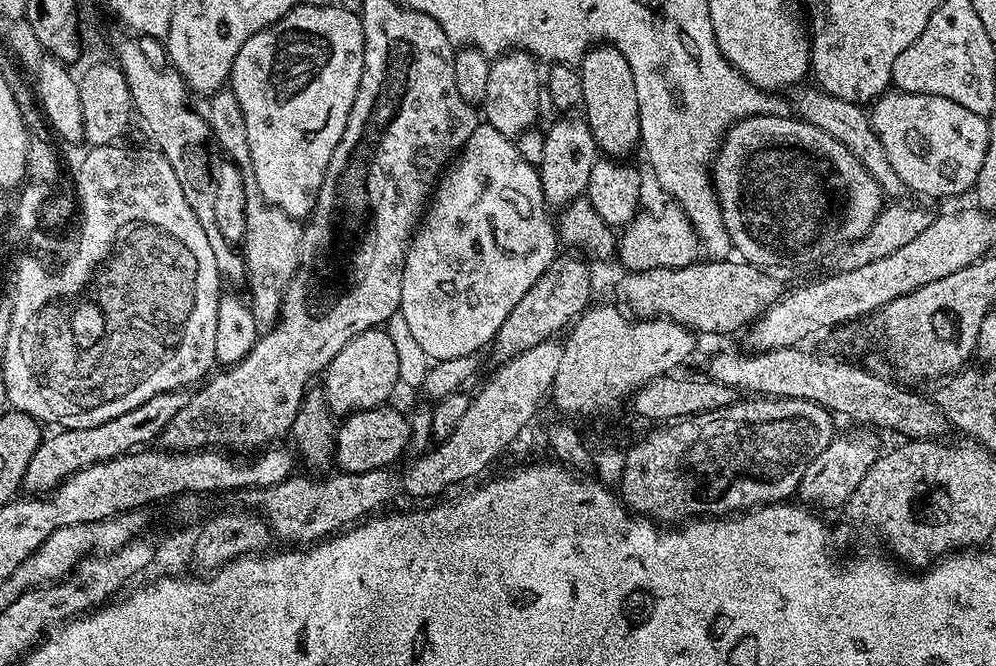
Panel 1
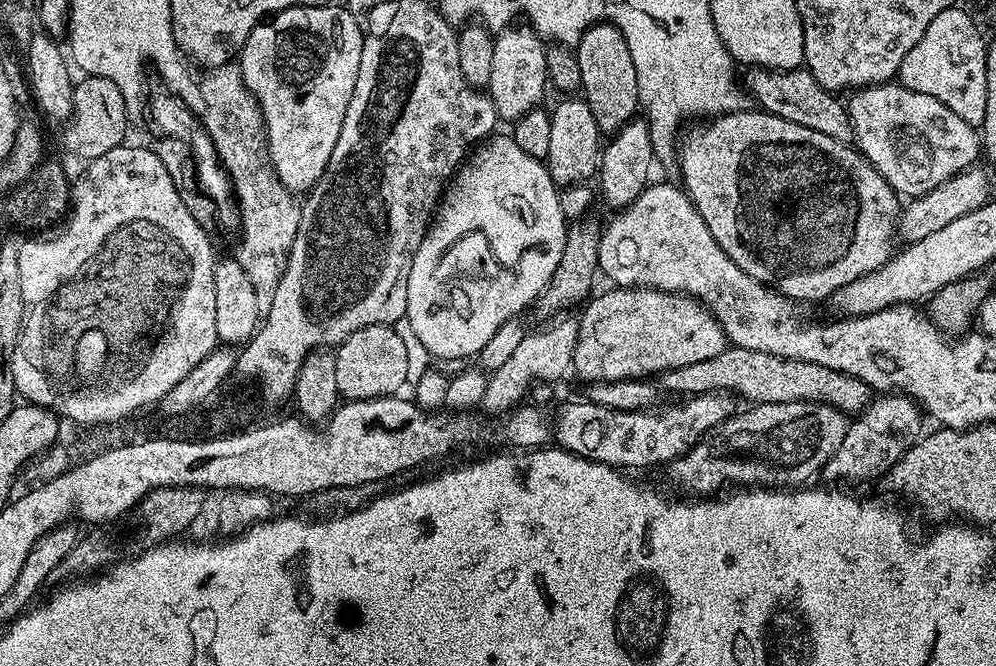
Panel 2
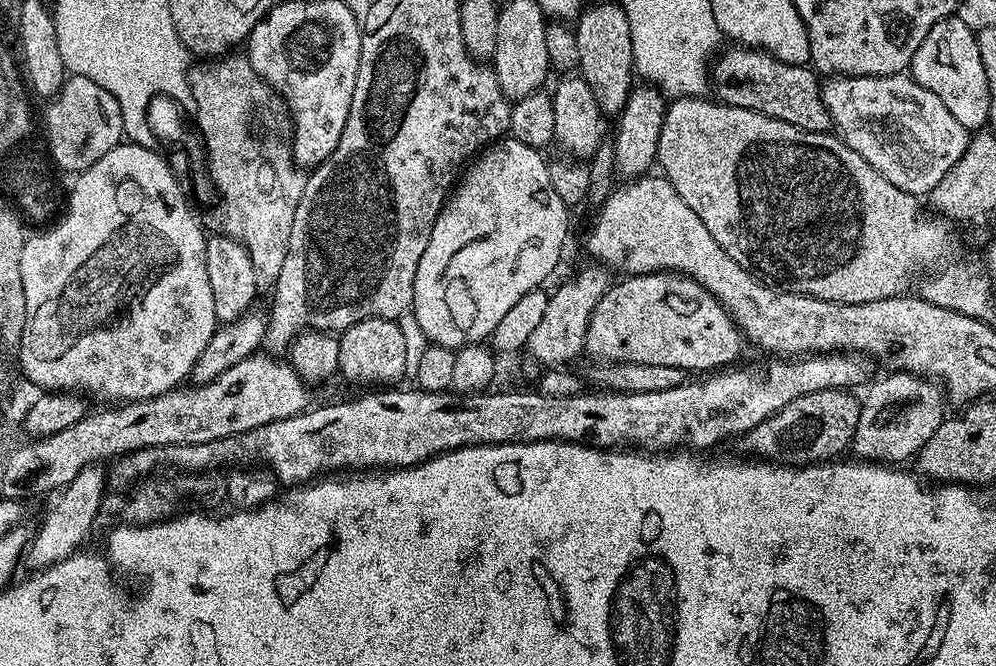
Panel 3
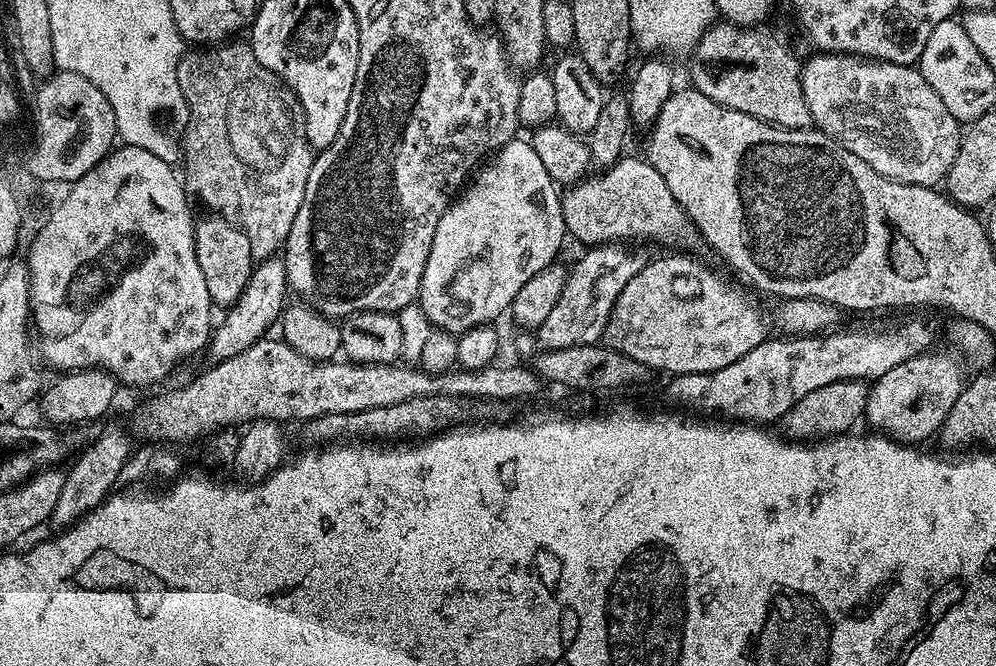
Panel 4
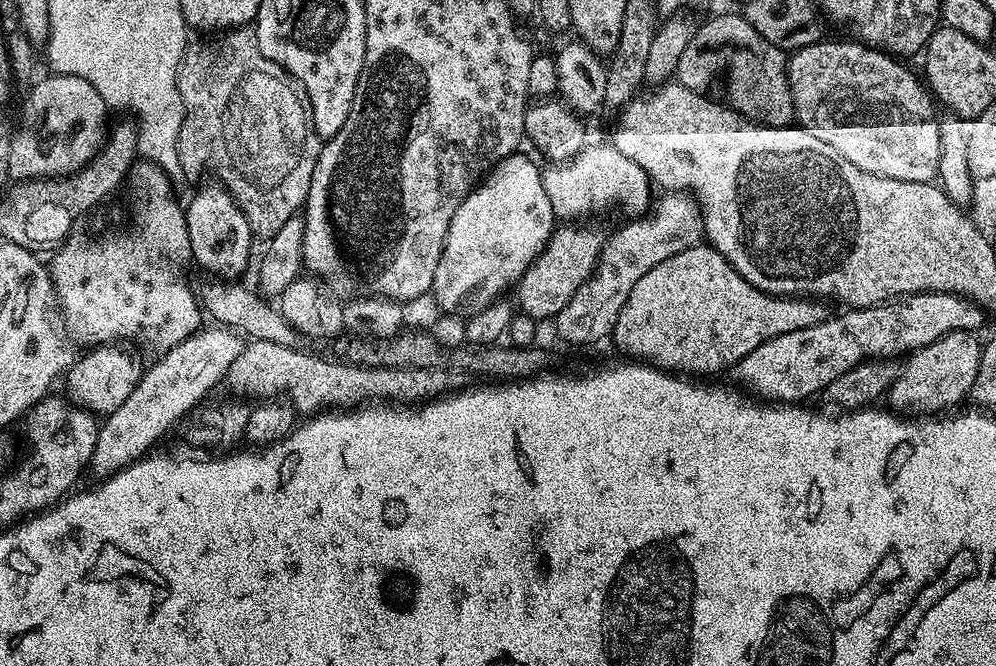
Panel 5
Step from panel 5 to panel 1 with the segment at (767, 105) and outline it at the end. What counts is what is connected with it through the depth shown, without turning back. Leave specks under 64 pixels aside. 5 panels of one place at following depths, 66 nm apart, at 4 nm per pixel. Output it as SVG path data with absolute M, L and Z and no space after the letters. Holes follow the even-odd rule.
M813 88L802 93L796 100L795 112L805 123L828 133L830 137L846 146L862 162L862 166L876 180L885 193L888 192L892 198L896 198L902 192L902 185L899 178L894 174L892 167L888 165L888 160L884 153L880 151L880 145L876 142L876 136L872 132L872 123L867 111L861 105L854 102L846 102L844 99L834 98L827 92Z

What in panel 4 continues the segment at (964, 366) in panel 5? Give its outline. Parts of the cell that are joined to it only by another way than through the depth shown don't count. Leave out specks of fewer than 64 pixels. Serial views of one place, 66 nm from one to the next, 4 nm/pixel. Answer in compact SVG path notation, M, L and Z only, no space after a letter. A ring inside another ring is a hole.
M929 350L907 359L877 379L867 396L865 421L875 431L891 436L900 443L922 444L939 431L950 407L958 400L964 385L961 361L957 355Z

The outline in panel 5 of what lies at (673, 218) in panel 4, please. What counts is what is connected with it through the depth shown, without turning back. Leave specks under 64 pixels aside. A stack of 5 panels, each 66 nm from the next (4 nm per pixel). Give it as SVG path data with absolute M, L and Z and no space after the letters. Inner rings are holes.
M608 142L589 143L573 160L552 162L547 167L542 171L542 186L546 186L546 198L550 198L550 206L560 222L580 222L588 218L584 216L616 207L625 212L625 217L640 218L649 211L654 200L654 185L646 170L642 170L638 162L630 162L622 150Z

